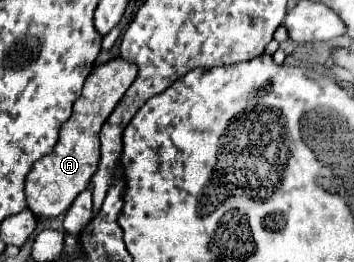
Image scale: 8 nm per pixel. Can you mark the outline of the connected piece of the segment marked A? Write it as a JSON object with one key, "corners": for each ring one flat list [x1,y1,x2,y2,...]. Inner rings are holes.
{"corners":[[121,57,111,59,93,69,83,85,81,97,73,105,73,115,63,123,59,131,59,141,53,151,41,157,27,175,25,193,27,193,27,207,37,217,57,217,65,213,75,197,85,191,91,183,93,173,99,165,99,131,119,99,125,95,127,87,135,81,137,67,131,61]]}

